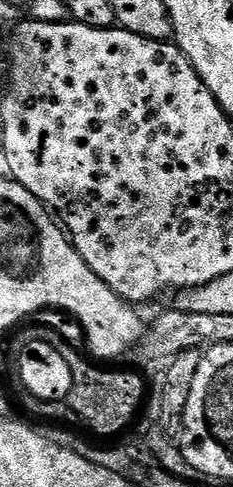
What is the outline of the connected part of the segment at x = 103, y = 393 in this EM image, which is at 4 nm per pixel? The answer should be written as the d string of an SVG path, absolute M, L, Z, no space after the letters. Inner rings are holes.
M31 328L25 336L27 340L49 342L49 346L53 346L57 354L61 354L61 358L69 362L69 370L73 374L73 386L71 393L67 395L66 407L71 407L97 435L115 436L122 428L130 426L131 419L138 414L143 400L145 404L145 384L143 388L143 380L137 373L110 372L107 369L110 367L100 366L86 355L83 357L55 328Z

